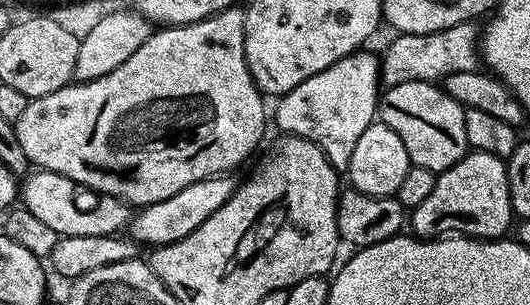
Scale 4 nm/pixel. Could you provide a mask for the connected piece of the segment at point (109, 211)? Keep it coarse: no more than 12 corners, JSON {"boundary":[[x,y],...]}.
{"boundary":[[38,168],[20,202],[63,238],[122,230],[127,203],[106,196],[91,210],[68,176]]}

